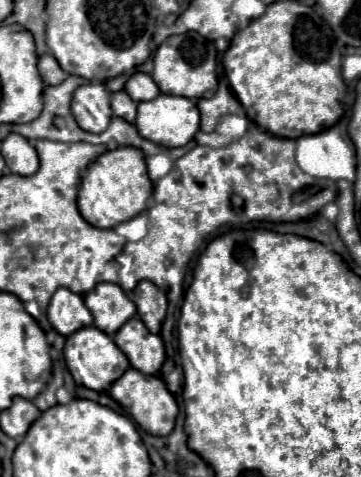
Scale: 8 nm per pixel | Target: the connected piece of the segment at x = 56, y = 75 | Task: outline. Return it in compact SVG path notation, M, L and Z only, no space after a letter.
M45 53L39 57L39 73L47 85L59 85L61 81L67 79L67 73L59 67L55 57L51 53Z

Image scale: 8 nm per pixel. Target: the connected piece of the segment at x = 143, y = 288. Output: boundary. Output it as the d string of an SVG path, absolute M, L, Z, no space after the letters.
M141 281L129 293L129 297L137 305L137 313L143 319L143 323L147 325L147 329L151 329L151 333L159 333L161 323L167 313L165 293L157 285L153 285L151 281Z

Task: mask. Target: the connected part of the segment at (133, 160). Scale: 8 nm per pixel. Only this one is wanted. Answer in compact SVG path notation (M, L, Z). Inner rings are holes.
M117 147L113 151L107 151L99 155L85 171L77 205L81 215L93 225L93 227L117 227L123 221L129 221L131 217L143 213L149 205L149 197L153 193L153 183L147 175L145 155L135 147Z

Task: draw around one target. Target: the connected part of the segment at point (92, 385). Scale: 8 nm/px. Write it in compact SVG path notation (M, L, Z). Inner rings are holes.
M97 327L79 329L79 333L69 335L63 355L65 355L65 363L67 363L73 379L79 385L85 385L87 389L95 389L95 391L107 391L111 387L111 383L117 381L131 367L127 357L123 355L123 351L113 343L113 339L109 335L105 335L103 331L99 331Z

